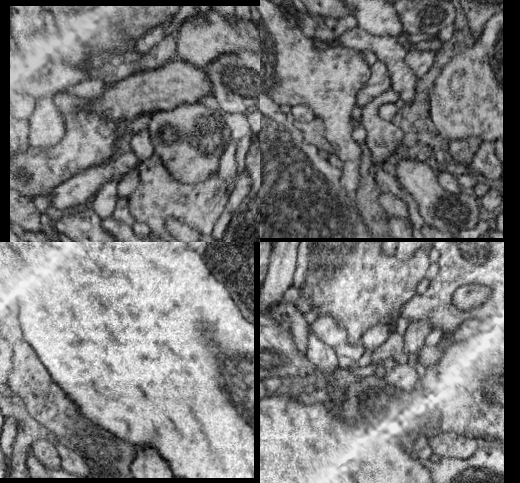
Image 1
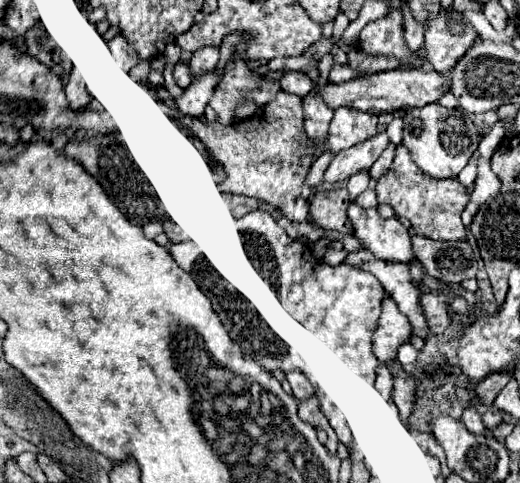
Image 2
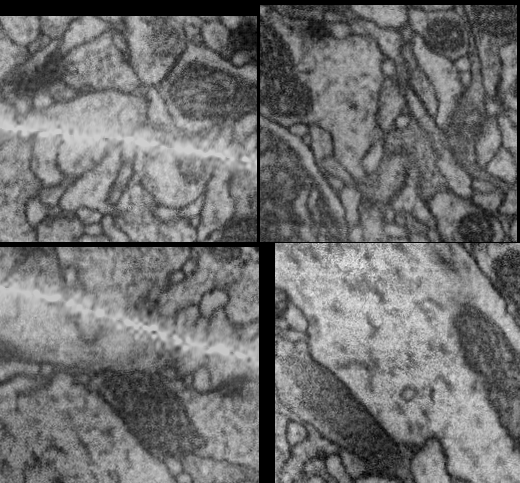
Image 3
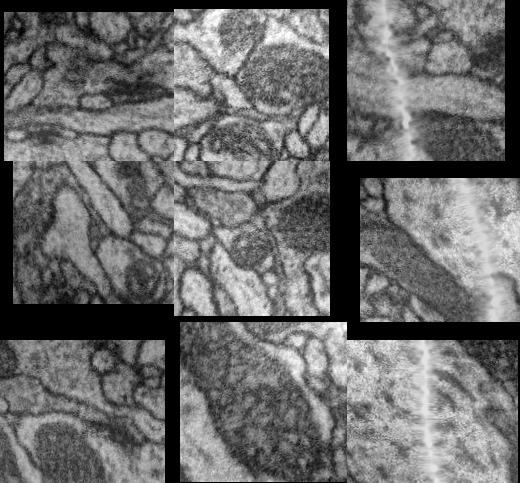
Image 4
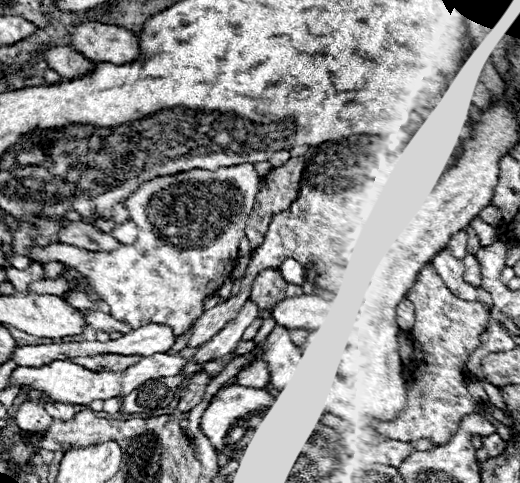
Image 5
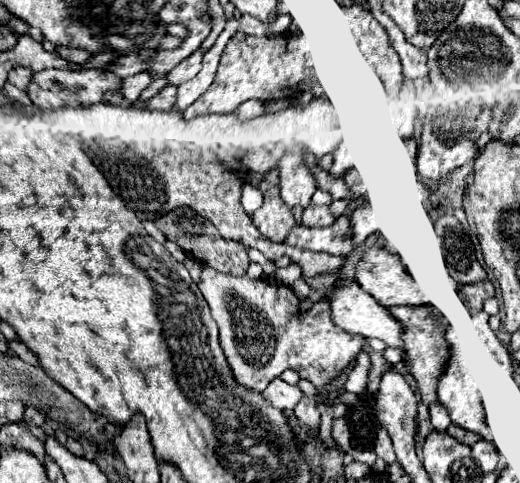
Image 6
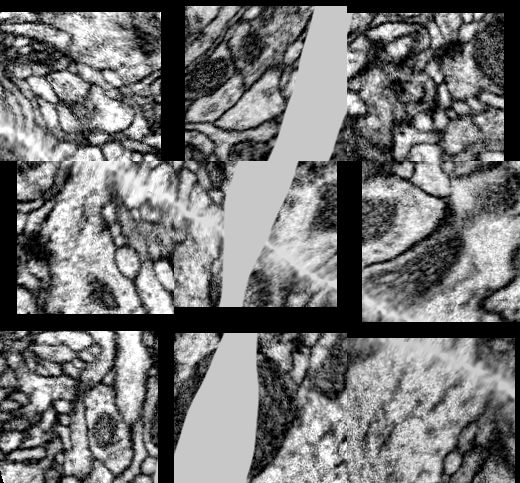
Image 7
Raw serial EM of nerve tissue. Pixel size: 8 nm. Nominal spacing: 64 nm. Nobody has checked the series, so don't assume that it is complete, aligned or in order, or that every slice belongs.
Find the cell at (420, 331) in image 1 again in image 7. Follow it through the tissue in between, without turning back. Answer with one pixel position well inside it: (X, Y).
(59, 353)

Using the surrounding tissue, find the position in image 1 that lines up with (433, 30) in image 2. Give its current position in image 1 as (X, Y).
(178, 21)

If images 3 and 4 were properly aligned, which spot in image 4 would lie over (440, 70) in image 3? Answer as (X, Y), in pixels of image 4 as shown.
(243, 284)

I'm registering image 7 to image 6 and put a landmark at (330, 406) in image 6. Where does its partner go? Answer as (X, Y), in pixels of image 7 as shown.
(396, 134)

